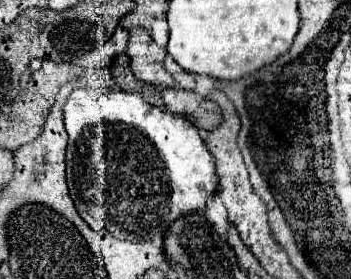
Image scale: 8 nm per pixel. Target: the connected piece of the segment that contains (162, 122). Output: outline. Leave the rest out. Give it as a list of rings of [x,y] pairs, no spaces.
[[[74,89],[66,107],[64,107],[64,123],[66,123],[66,131],[70,135],[68,139],[68,149],[66,149],[66,177],[68,177],[68,189],[70,189],[70,197],[76,205],[76,211],[80,213],[80,217],[98,231],[106,231],[118,239],[124,241],[132,241],[132,243],[140,243],[140,241],[150,241],[156,235],[164,235],[170,227],[170,223],[174,223],[176,219],[188,215],[188,213],[196,213],[196,211],[204,211],[206,209],[206,201],[210,195],[214,195],[218,191],[218,177],[216,177],[216,167],[214,167],[214,157],[208,151],[206,143],[200,137],[200,131],[186,121],[184,117],[174,115],[172,111],[162,111],[146,101],[142,101],[142,97],[138,93],[122,93],[122,91],[110,91],[110,89]]]

